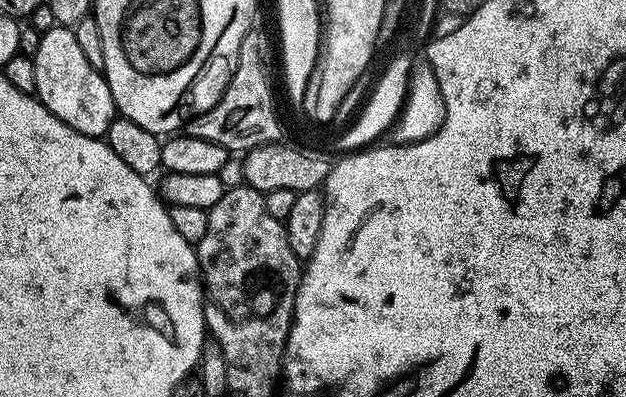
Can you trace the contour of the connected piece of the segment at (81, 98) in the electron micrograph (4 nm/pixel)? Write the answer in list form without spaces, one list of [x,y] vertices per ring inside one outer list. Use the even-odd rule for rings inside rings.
[[[55,26],[41,32],[39,49],[32,55],[35,65],[35,98],[59,121],[71,125],[84,135],[104,136],[115,118],[111,89],[104,74],[87,61],[79,41],[75,41],[72,26]]]

